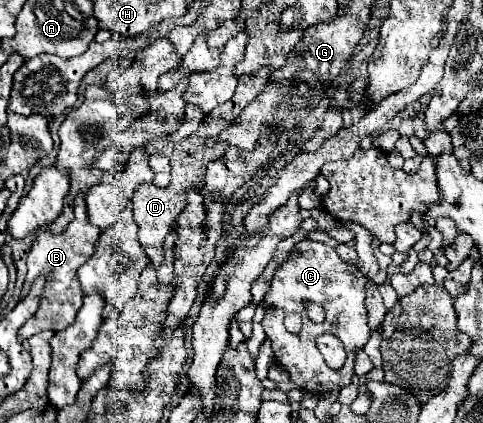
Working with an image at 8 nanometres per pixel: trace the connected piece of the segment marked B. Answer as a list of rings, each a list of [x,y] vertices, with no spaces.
[[[80,191],[76,195],[76,199],[74,199],[74,219],[66,225],[66,229],[62,233],[54,233],[54,231],[50,231],[50,227],[42,227],[42,231],[38,231],[38,235],[36,235],[36,241],[32,243],[32,249],[30,249],[28,259],[26,259],[28,275],[26,275],[26,283],[24,283],[24,289],[22,289],[22,297],[28,295],[30,283],[36,277],[44,275],[48,281],[44,285],[44,295],[40,297],[38,311],[20,329],[22,341],[30,339],[34,333],[40,333],[44,329],[60,331],[60,329],[72,325],[74,319],[76,319],[76,311],[82,305],[82,289],[80,289],[76,271],[94,253],[94,245],[100,237],[98,227],[94,227],[86,219],[86,199],[84,197],[86,197],[84,191]]]

